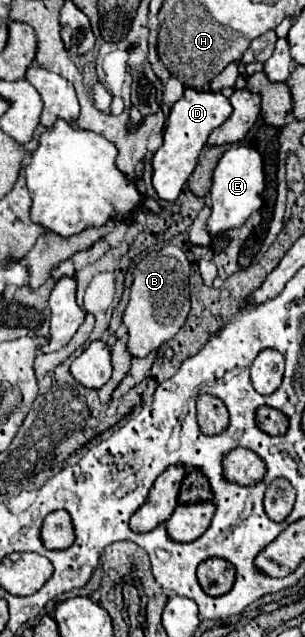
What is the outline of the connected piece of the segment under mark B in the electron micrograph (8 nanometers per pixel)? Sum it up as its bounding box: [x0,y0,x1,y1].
[123,246,189,358]

